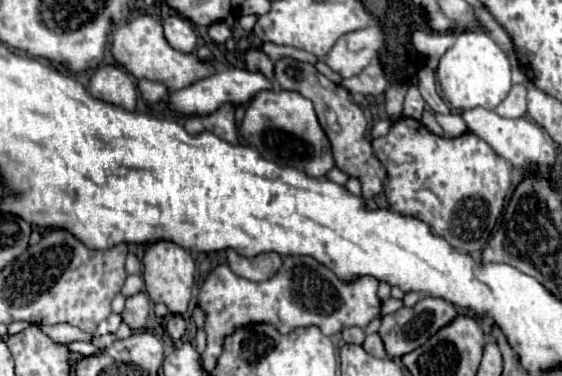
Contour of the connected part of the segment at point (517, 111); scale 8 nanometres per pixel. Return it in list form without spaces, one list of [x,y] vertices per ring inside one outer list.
[[[513,87],[507,99],[501,103],[501,107],[495,109],[501,117],[523,117],[527,113],[527,101],[525,101],[525,87]]]

